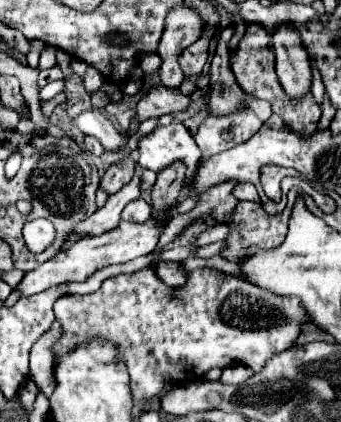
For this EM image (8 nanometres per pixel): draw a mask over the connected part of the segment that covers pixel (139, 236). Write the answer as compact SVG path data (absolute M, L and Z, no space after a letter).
M151 217L149 223L129 223L129 221L121 221L115 229L97 235L93 239L81 239L75 241L73 245L61 249L53 259L45 261L41 267L37 267L35 271L29 271L23 281L17 285L17 289L25 295L49 289L53 285L63 285L63 283L71 283L71 281L85 281L87 277L91 277L97 269L103 269L107 265L113 263L125 263L131 259L137 259L141 255L149 255L159 241L163 227L161 223L157 223L157 219Z

